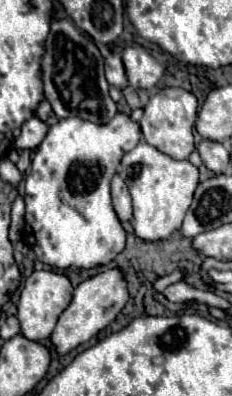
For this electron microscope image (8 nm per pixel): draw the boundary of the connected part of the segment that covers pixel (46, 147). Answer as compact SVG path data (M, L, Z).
M117 113L109 125L93 125L79 117L61 119L49 127L47 137L41 141L31 161L31 171L25 175L25 223L35 235L33 251L37 259L51 269L93 269L111 263L125 247L125 229L111 205L109 185L117 171L119 159L125 151L133 149L141 141L139 123L133 123L127 115Z

